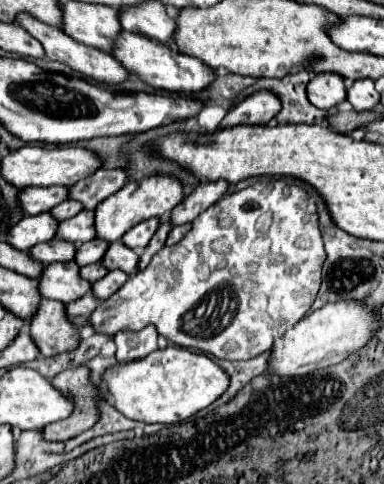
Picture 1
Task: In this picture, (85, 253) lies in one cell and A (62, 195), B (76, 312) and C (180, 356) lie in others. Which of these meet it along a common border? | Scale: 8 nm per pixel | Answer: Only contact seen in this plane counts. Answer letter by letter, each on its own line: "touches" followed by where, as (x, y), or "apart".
A: apart
B: apart
C: apart

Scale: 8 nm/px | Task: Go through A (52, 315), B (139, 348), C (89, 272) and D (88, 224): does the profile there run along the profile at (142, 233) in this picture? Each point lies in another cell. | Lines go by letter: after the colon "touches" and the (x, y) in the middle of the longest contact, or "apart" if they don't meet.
A: apart
B: apart
C: apart
D: apart

